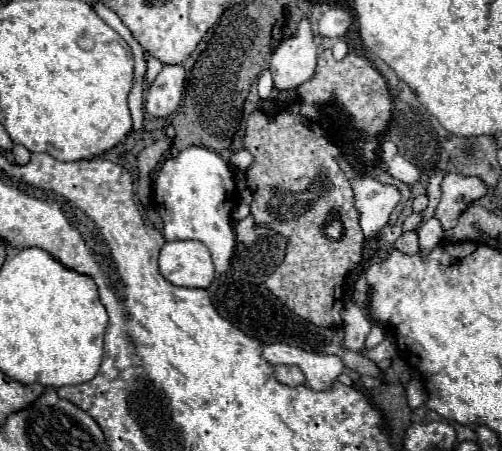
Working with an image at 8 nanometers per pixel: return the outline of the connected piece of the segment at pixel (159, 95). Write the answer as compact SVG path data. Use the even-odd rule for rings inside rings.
M168 64L152 82L146 96L146 112L156 118L166 118L176 112L184 92L184 66Z

